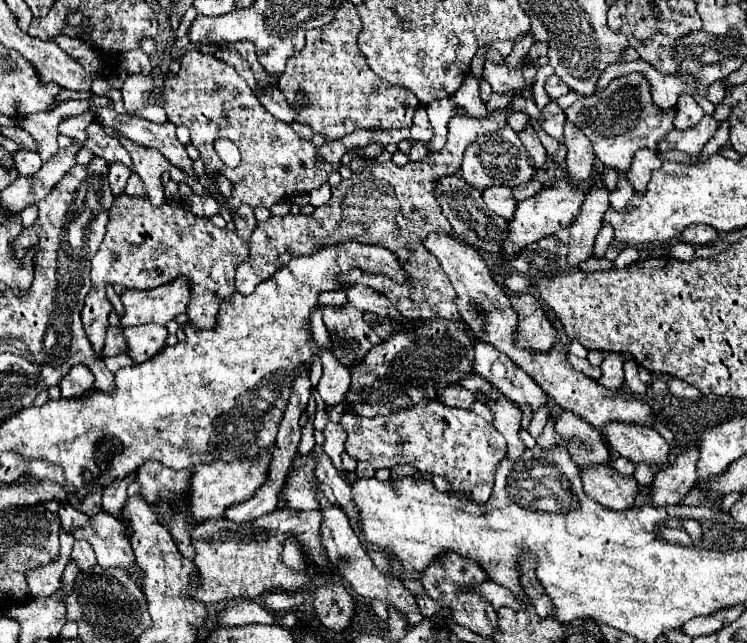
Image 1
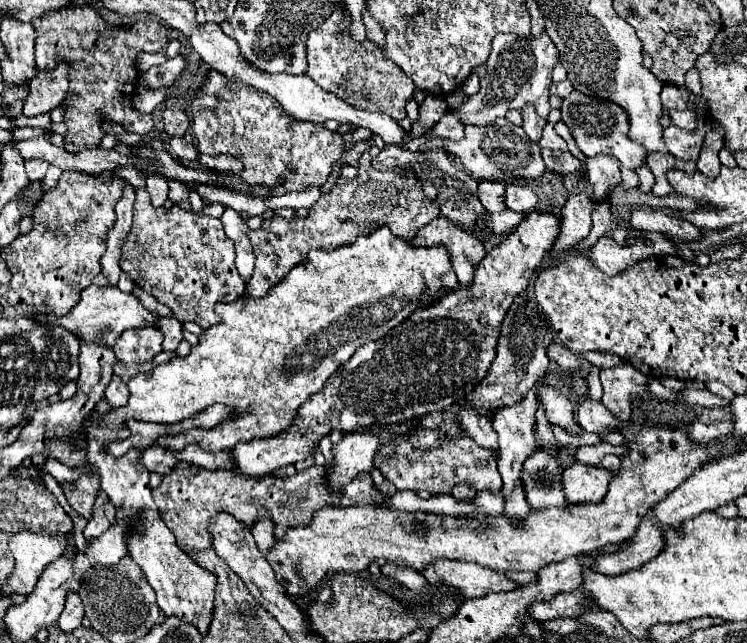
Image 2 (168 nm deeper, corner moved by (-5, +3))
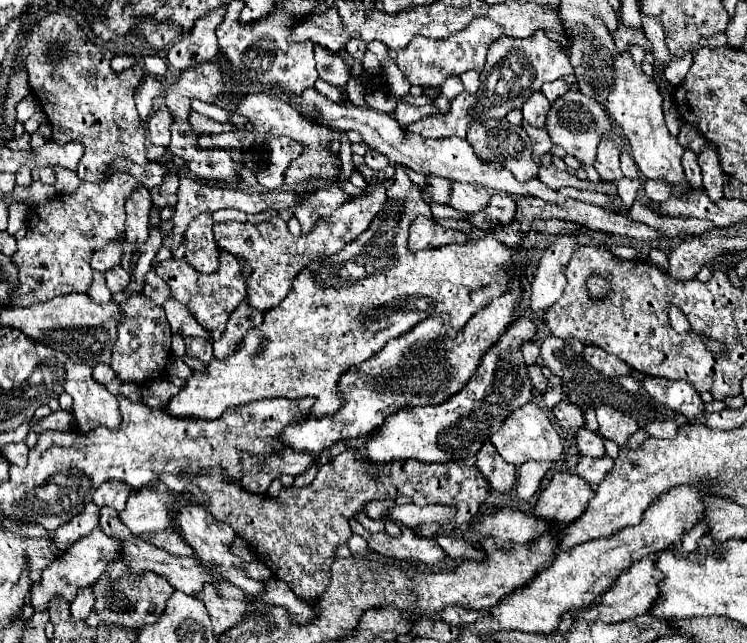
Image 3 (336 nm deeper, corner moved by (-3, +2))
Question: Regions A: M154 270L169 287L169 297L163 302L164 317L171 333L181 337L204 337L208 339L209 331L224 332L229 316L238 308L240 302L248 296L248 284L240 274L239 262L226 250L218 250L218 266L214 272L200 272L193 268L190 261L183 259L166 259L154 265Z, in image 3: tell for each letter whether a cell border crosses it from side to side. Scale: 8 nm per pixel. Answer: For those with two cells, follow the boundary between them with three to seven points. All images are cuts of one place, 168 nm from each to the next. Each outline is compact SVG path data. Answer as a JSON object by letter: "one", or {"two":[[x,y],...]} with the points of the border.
{"A":{"two":[[167,298],[171,298],[185,307],[196,322],[208,332]]}}

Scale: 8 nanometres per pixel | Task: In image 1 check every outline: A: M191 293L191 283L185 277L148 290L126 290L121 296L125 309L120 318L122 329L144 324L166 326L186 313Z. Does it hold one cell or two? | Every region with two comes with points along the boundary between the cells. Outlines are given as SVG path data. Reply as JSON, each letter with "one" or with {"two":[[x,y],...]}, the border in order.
{"A":"one"}

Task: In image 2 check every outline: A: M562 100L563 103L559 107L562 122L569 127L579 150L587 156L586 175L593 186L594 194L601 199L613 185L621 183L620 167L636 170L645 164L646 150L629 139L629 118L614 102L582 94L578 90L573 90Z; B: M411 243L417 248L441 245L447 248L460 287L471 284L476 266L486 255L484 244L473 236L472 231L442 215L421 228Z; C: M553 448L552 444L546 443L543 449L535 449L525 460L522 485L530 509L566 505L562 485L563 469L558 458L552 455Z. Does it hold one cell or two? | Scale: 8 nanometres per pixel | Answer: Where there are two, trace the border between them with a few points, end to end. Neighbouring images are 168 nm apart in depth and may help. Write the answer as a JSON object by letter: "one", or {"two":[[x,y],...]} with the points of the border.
{"A":{"two":[[587,159],[604,152],[612,155],[621,166]]},"B":"one","C":"one"}

